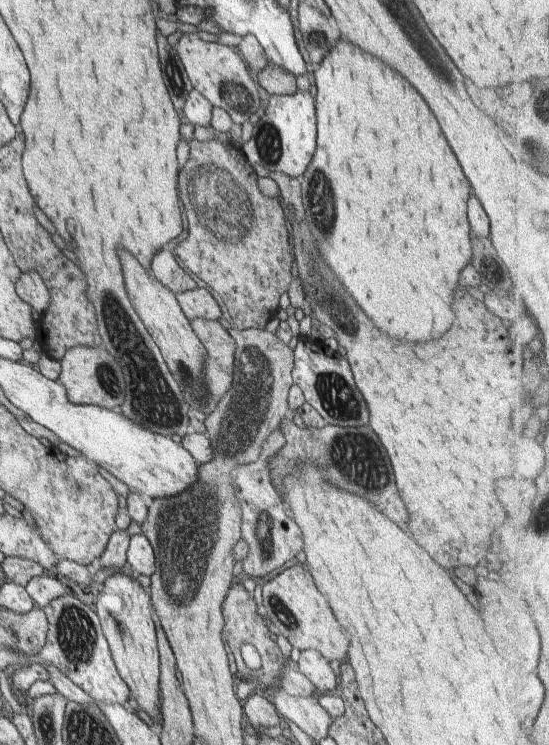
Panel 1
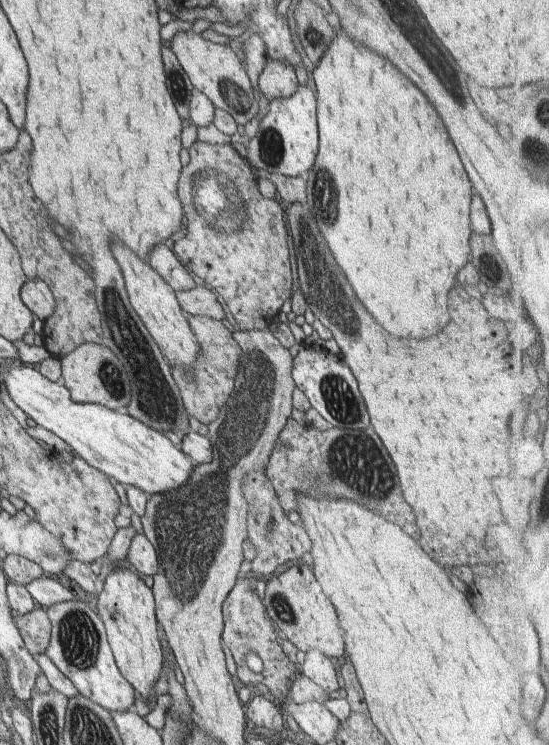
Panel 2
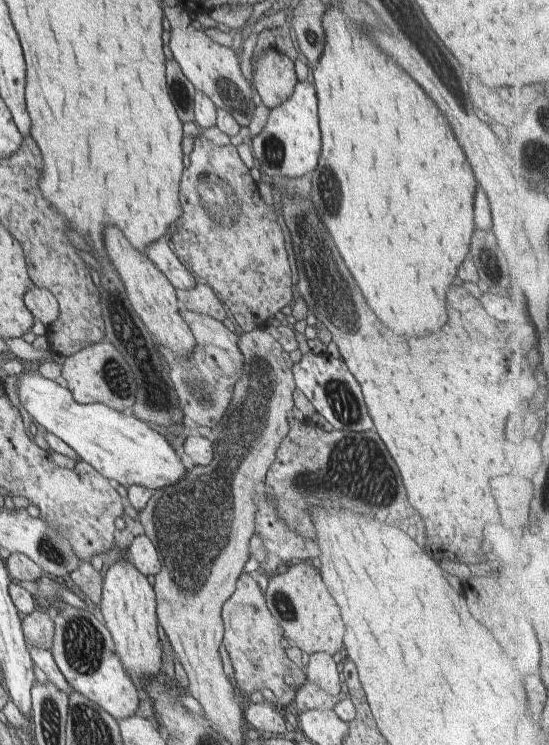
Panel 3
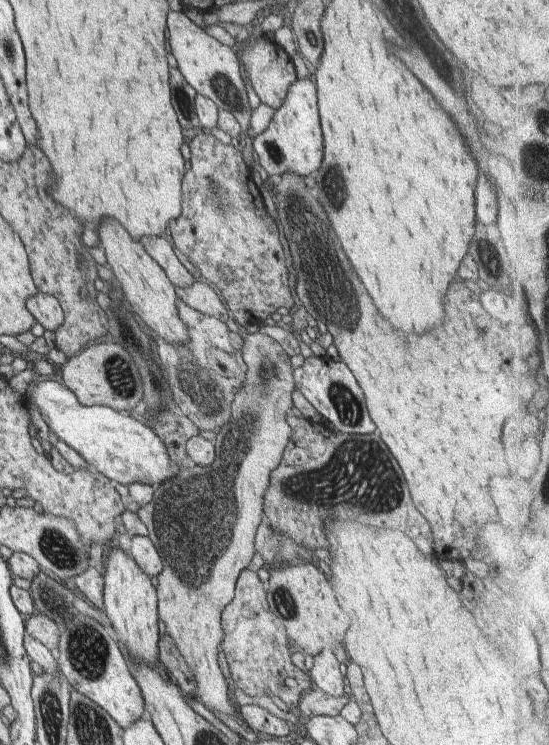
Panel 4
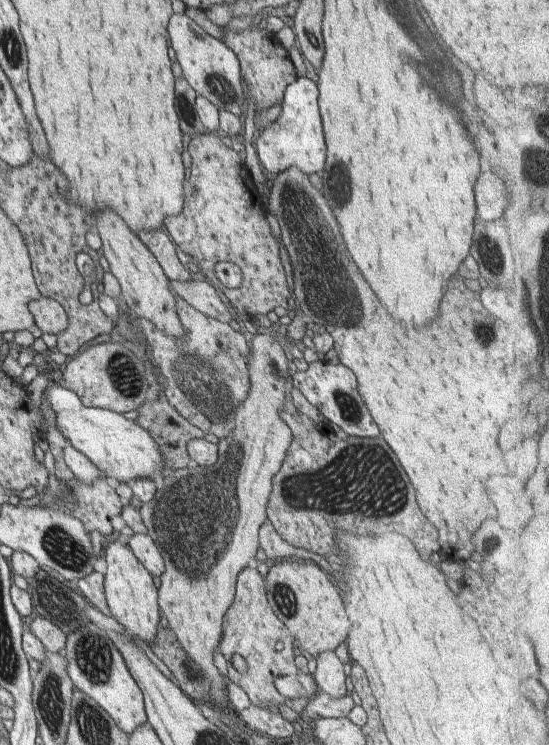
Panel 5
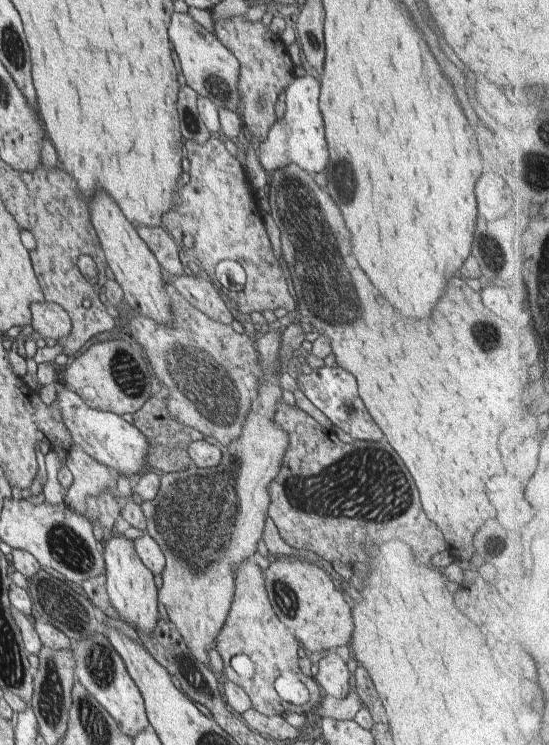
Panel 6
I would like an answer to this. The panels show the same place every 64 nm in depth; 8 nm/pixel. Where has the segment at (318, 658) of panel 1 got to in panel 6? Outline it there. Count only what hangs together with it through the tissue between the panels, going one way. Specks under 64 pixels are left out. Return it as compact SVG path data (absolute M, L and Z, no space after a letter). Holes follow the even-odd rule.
M330 652L319 661L319 670L316 674L322 692L337 699L345 699L350 692L350 671L345 662L336 652Z

